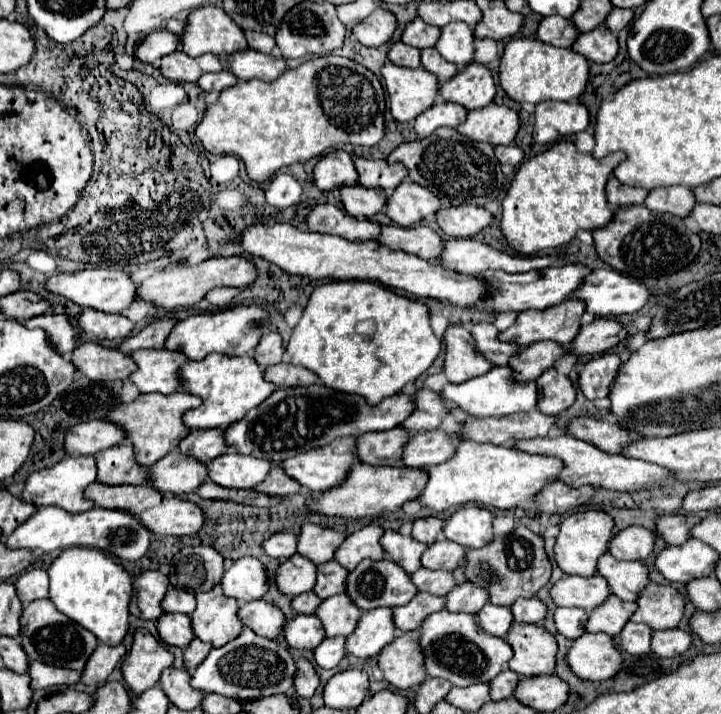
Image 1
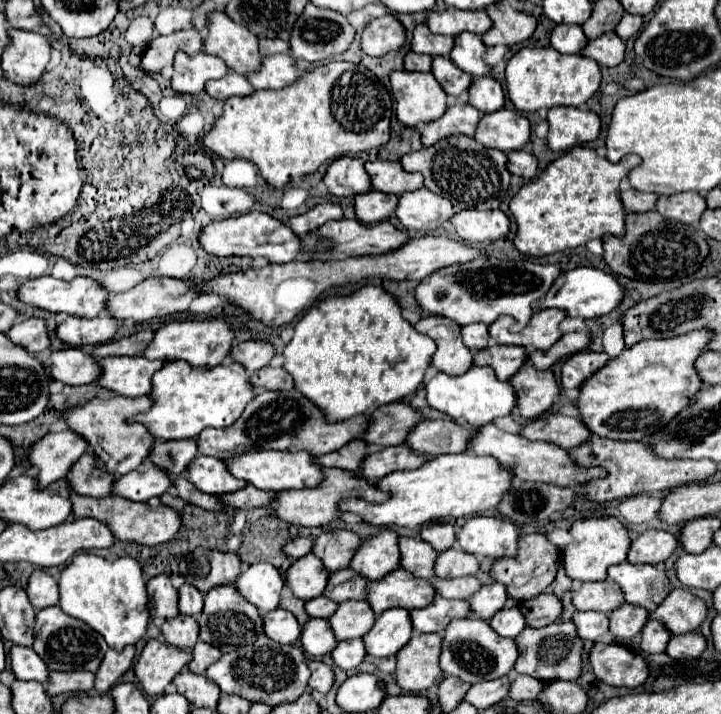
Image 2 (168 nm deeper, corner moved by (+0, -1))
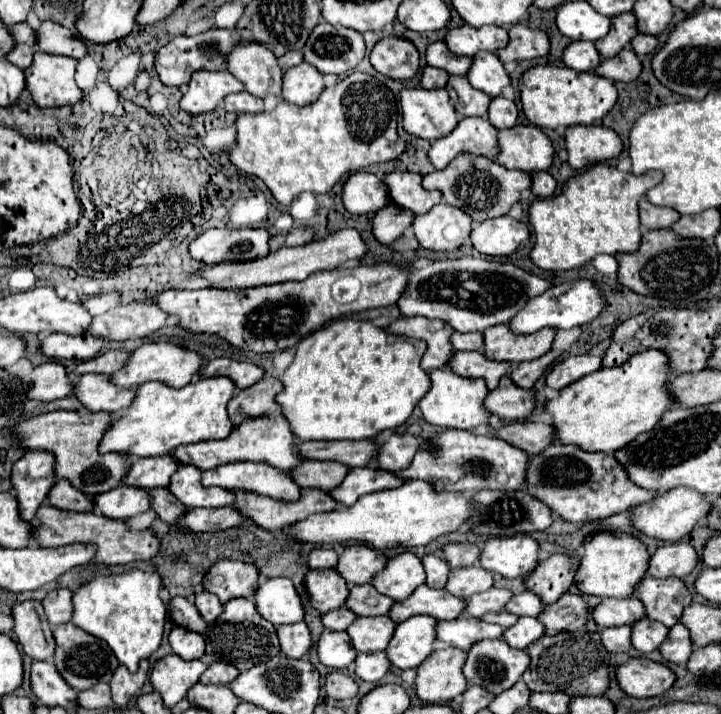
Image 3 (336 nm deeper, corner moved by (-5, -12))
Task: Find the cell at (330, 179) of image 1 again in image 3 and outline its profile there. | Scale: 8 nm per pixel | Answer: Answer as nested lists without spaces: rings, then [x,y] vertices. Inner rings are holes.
[[[354,172],[342,186],[342,202],[350,214],[368,214],[388,204],[388,190],[370,172]]]

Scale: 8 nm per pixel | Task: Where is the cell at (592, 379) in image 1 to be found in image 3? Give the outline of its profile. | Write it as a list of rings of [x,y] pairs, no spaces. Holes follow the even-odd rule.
[[[568,356],[564,360],[560,360],[558,364],[554,364],[554,368],[548,372],[546,376],[546,384],[550,388],[562,390],[570,384],[574,384],[576,380],[596,372],[602,368],[602,358],[600,356]]]

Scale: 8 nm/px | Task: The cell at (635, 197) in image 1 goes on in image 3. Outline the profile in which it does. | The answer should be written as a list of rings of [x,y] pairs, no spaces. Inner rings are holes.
[[[642,198],[638,202],[638,212],[640,212],[640,224],[646,230],[654,230],[654,228],[670,228],[680,214],[672,208],[662,208],[662,206],[654,206],[650,204],[646,198]]]

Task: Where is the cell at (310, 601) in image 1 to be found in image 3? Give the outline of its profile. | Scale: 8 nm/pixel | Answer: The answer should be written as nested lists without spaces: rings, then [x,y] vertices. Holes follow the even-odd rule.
[[[342,606],[342,608],[338,608],[338,610],[326,612],[326,614],[322,616],[322,624],[324,624],[324,628],[328,628],[328,630],[346,630],[346,628],[354,622],[354,618],[356,618],[356,614],[350,612],[346,606]]]

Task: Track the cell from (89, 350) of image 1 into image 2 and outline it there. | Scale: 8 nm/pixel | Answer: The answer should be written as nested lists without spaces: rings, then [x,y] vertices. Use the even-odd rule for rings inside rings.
[[[61,349],[41,361],[47,377],[65,385],[87,385],[97,381],[97,359],[91,359],[81,349]]]

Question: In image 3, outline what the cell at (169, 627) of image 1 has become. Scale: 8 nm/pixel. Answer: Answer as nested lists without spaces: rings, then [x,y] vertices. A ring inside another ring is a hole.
[[[174,626],[168,640],[170,640],[174,654],[178,654],[184,660],[194,660],[194,658],[204,656],[204,638],[200,632]]]

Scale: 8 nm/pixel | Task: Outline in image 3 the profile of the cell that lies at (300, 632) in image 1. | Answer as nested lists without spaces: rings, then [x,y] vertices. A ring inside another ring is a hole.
[[[324,630],[318,640],[318,658],[328,668],[346,668],[356,660],[356,650],[346,632]]]

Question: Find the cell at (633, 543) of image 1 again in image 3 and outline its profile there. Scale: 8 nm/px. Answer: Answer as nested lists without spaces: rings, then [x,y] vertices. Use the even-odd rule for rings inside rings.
[[[686,542],[664,544],[656,548],[656,552],[650,556],[650,566],[646,574],[654,578],[668,578],[668,576],[684,578],[688,572],[692,572],[696,562],[698,554],[690,544]]]

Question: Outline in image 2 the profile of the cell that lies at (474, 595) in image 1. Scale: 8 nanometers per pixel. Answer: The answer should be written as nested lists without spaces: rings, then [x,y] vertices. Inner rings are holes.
[[[493,583],[493,585],[485,585],[483,589],[479,589],[471,599],[469,605],[473,609],[475,617],[493,617],[499,609],[505,607],[507,603],[507,589],[503,583]]]

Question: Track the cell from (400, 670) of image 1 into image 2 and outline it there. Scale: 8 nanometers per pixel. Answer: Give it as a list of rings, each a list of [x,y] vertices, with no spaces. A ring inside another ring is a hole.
[[[415,633],[409,645],[405,645],[401,653],[397,653],[395,675],[401,689],[419,693],[443,681],[445,673],[439,667],[441,643],[443,643],[443,635]]]

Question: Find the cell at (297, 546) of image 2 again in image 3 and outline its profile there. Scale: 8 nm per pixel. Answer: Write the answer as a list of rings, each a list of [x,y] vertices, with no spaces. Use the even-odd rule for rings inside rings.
[[[314,548],[310,554],[308,554],[308,568],[334,568],[338,562],[338,556],[336,556],[336,550],[334,548]]]

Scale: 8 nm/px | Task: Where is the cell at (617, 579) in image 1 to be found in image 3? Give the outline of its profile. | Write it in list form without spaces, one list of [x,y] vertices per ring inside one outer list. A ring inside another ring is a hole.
[[[644,576],[644,578],[636,584],[636,588],[634,588],[634,596],[644,604],[646,616],[648,616],[650,620],[658,620],[658,622],[662,622],[662,624],[668,626],[668,628],[672,628],[672,626],[680,620],[682,610],[692,602],[690,592],[686,590],[684,582],[678,580],[678,578],[664,578],[664,580],[660,580],[660,578]]]

